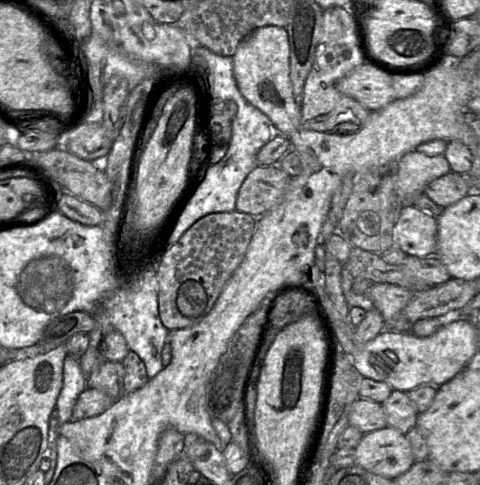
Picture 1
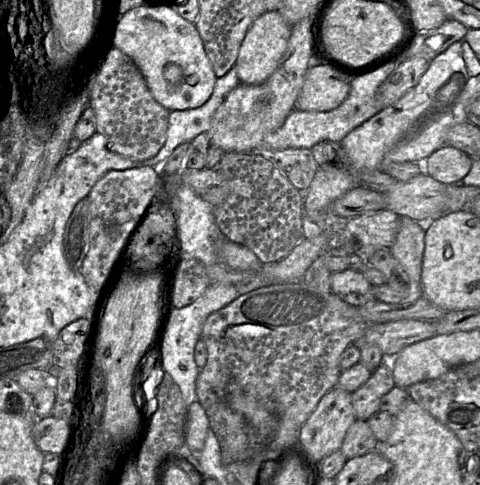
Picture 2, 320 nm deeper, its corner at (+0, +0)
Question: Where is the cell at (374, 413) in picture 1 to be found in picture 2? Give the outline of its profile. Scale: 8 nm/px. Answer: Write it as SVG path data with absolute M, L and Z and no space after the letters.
M356 419L348 428L341 452L347 459L362 456L378 449L378 441L366 420Z

